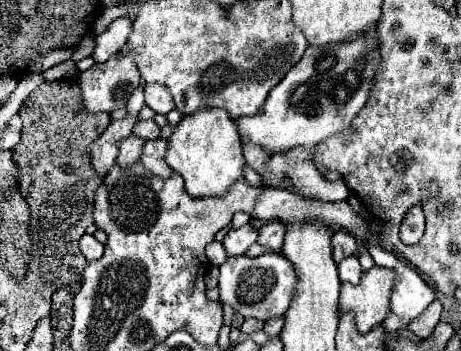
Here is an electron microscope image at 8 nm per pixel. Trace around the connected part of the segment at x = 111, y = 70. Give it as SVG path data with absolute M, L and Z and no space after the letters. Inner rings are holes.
M120 52L112 56L104 64L94 64L90 70L78 74L78 84L82 88L82 98L84 98L84 108L88 112L114 112L118 108L124 108L130 94L138 88L140 84L140 72L134 56L130 52Z

